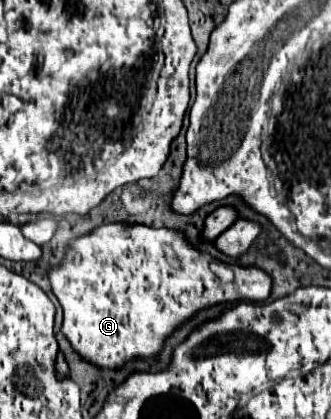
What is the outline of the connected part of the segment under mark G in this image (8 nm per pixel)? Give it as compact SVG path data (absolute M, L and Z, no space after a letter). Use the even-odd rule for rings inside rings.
M106 224L86 236L74 238L62 264L50 270L50 282L52 292L64 308L64 336L82 358L104 368L118 368L136 356L154 356L156 352L160 352L164 338L170 336L174 328L178 328L182 322L186 322L192 314L196 314L202 308L234 300L262 302L270 296L272 288L270 276L258 268L218 264L206 252L192 248L182 236L182 232L168 228L150 228L142 224ZM164 244L172 246L178 266L172 266L166 260ZM220 266L230 268L232 276L228 278L216 274Z

